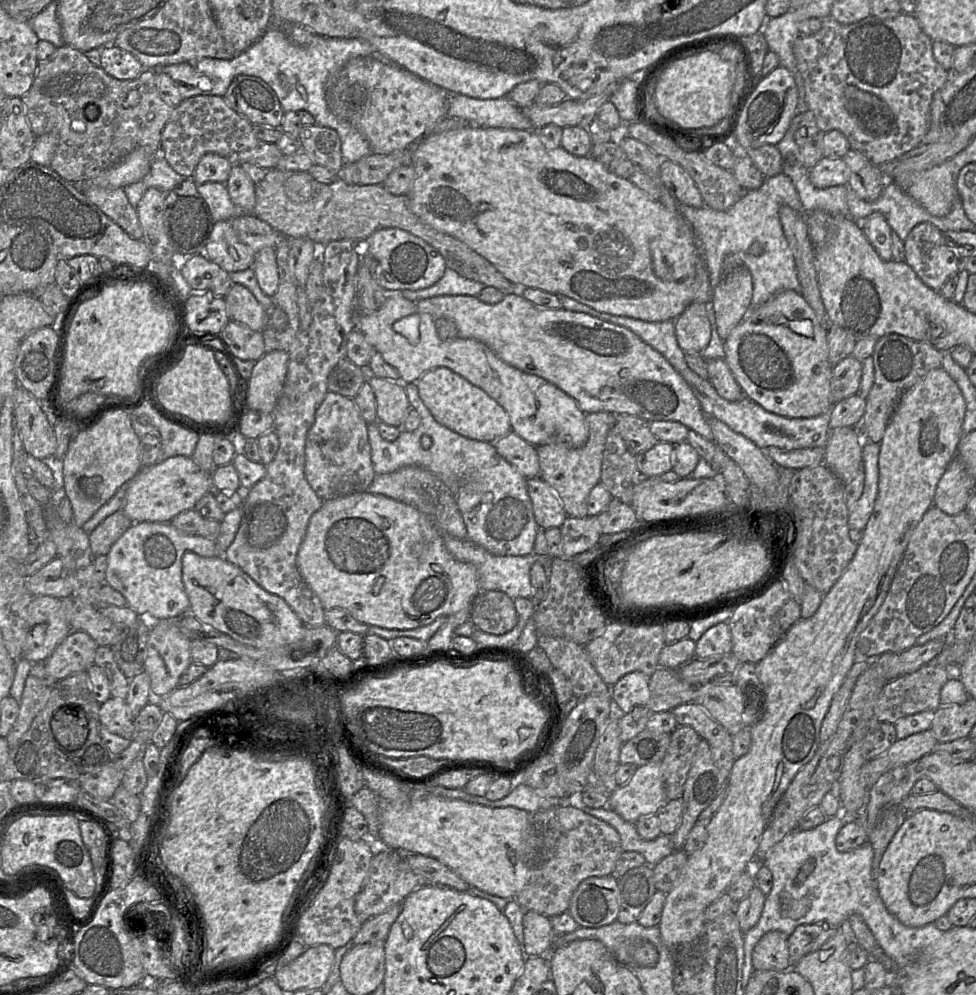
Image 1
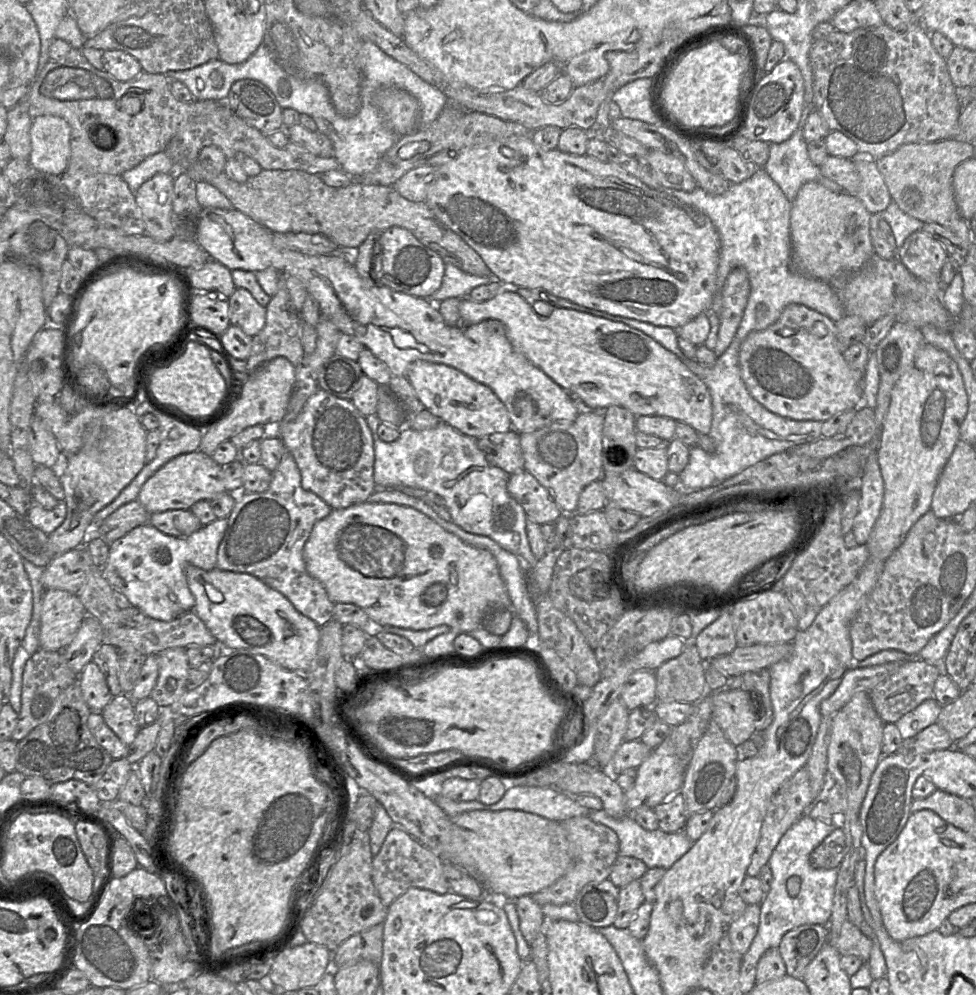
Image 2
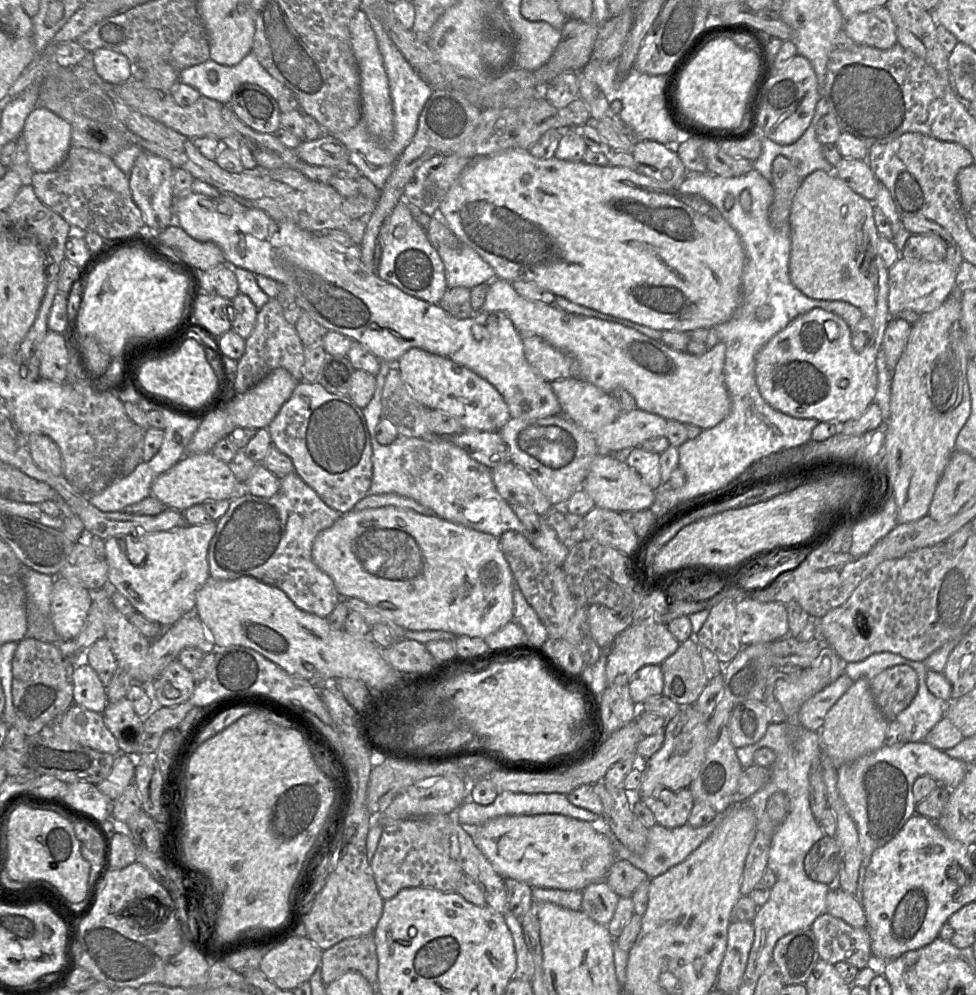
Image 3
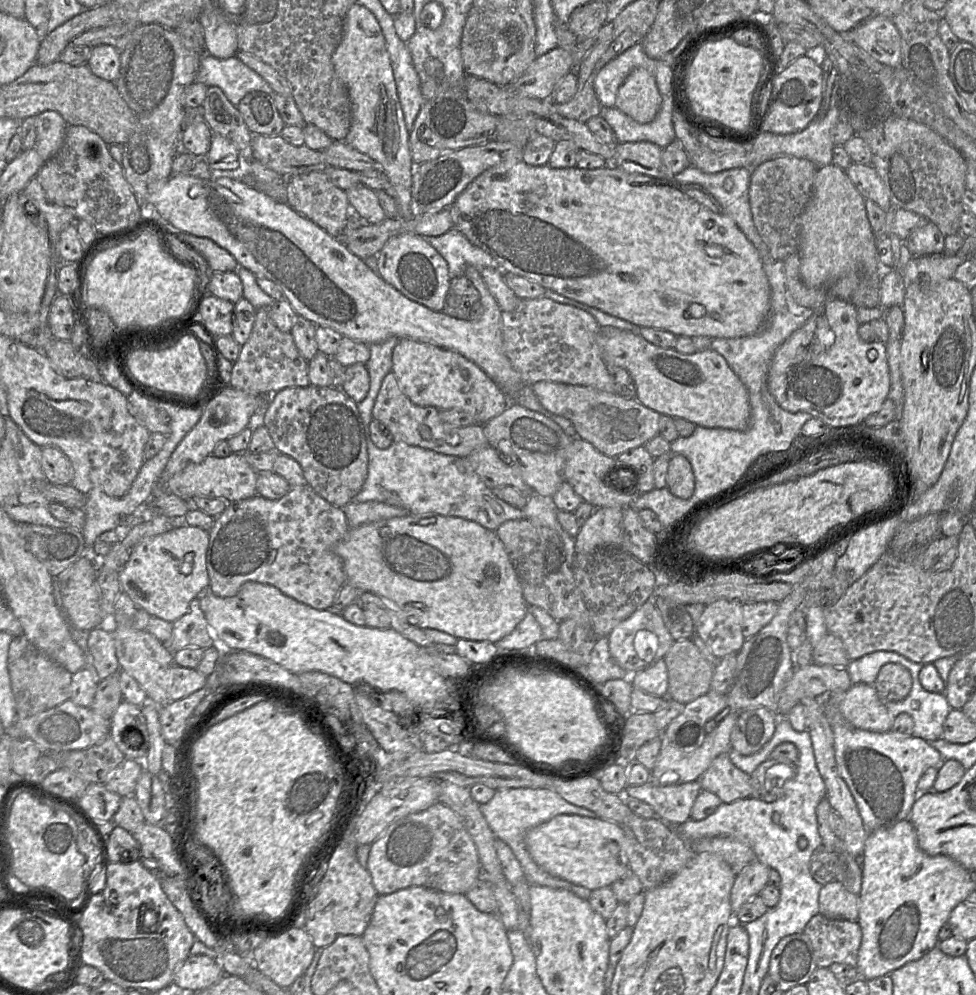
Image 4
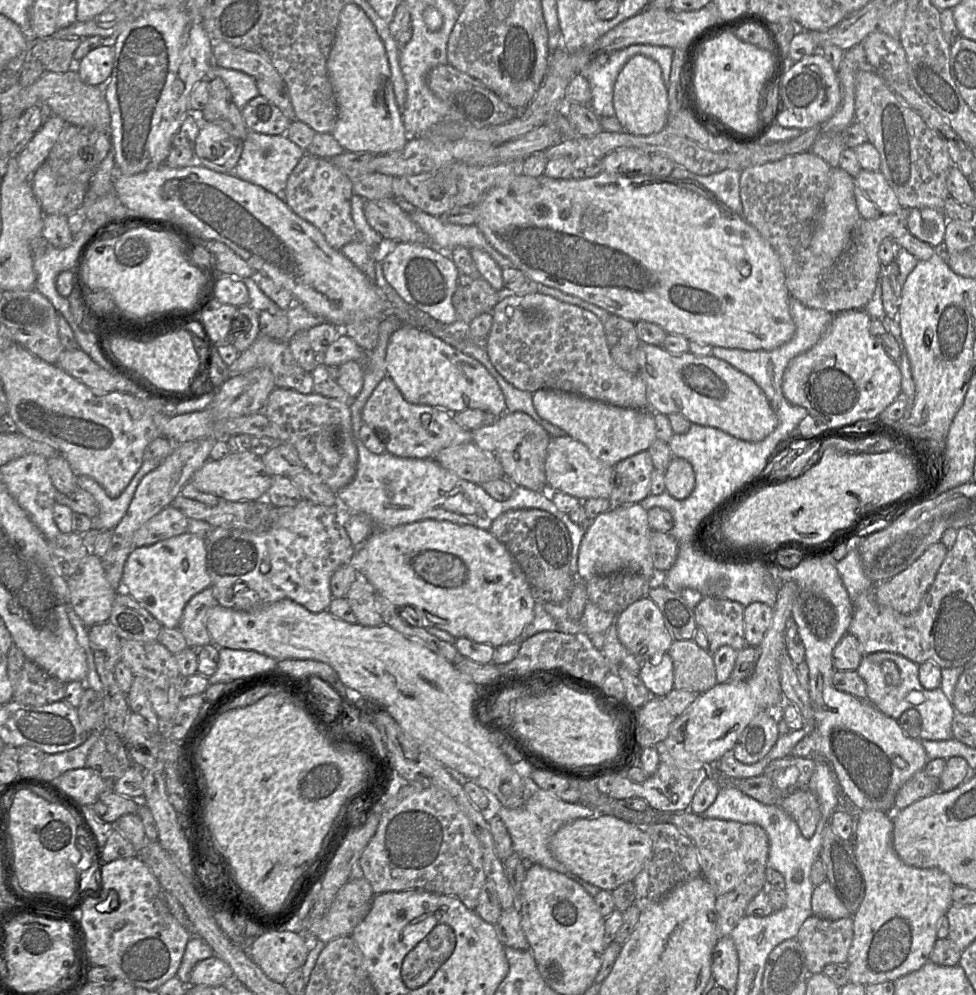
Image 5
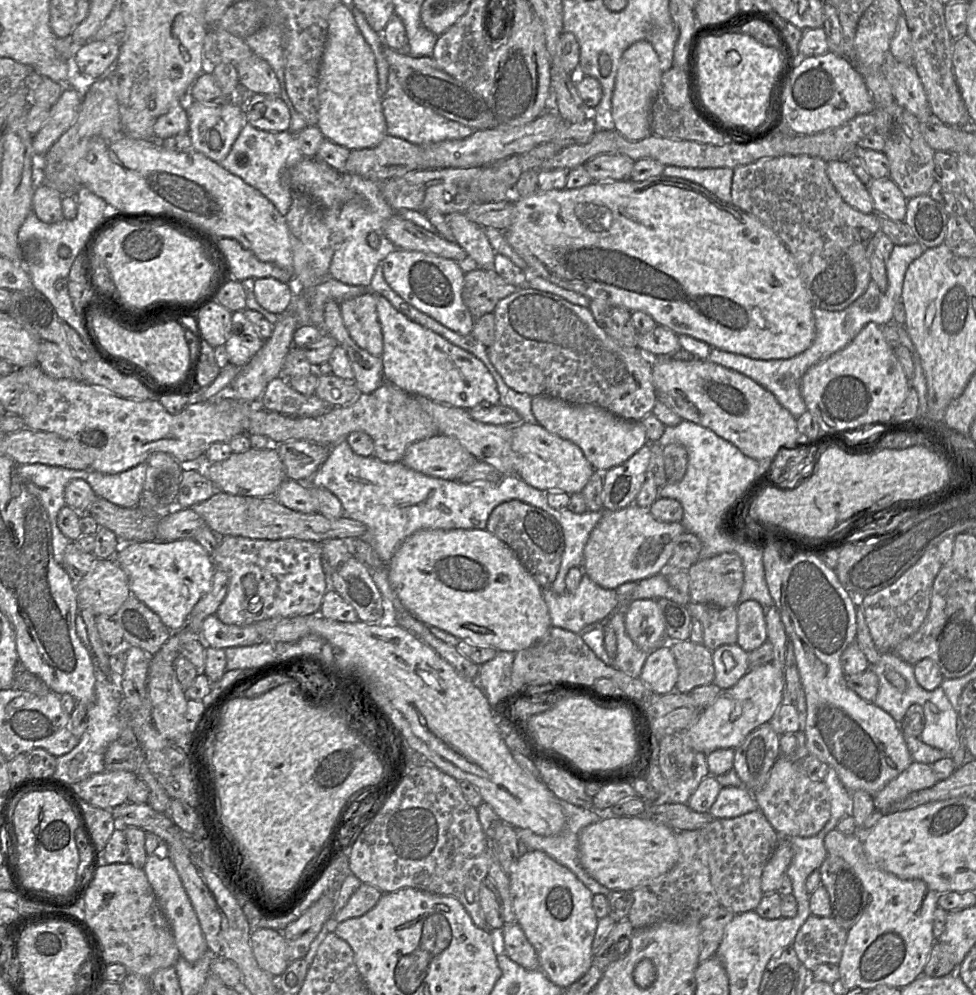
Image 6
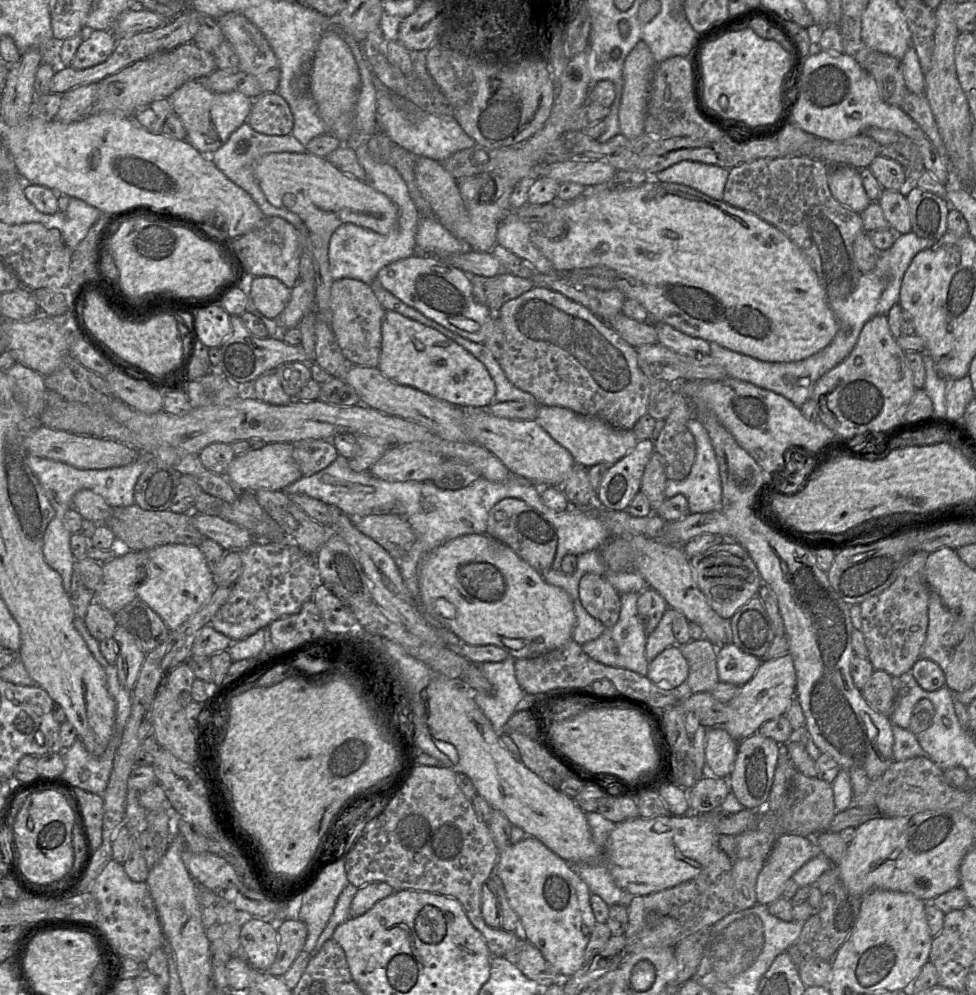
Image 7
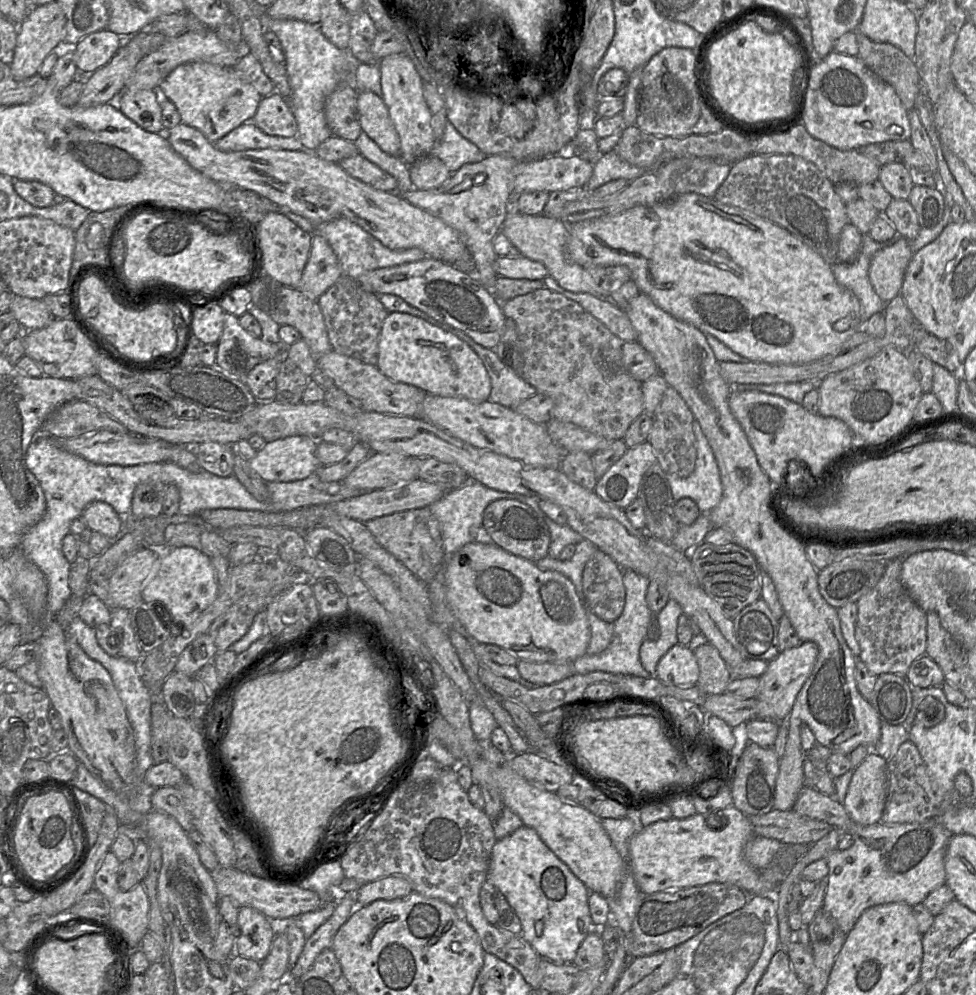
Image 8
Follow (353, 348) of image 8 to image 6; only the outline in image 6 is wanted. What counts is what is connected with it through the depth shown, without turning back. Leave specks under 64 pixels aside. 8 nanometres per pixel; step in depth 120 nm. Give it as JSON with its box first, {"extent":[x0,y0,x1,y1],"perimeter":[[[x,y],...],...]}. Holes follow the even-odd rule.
{"extent":[339,293,383,357],"perimeter":[[[366,293],[339,302],[340,313],[351,339],[363,350],[380,357],[383,335],[374,293]]]}

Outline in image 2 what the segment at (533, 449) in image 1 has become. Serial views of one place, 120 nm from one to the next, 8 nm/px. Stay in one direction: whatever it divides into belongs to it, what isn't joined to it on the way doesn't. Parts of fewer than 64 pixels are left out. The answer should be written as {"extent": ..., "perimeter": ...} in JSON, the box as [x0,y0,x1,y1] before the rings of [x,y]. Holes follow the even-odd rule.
{"extent":[477,430,524,475],"perimeter":[[[515,430],[480,438],[477,440],[477,446],[491,465],[508,474],[512,475],[524,470],[520,434]]]}

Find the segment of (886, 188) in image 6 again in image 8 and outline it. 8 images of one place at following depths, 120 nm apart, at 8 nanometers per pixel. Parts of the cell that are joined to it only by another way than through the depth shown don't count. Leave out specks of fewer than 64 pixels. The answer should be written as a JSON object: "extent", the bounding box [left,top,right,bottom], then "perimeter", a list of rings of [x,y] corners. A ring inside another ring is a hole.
{"extent":[882,198,921,241],"perimeter":[[[893,198],[882,214],[894,226],[900,236],[908,241],[917,237],[921,227],[916,212],[908,199]]]}

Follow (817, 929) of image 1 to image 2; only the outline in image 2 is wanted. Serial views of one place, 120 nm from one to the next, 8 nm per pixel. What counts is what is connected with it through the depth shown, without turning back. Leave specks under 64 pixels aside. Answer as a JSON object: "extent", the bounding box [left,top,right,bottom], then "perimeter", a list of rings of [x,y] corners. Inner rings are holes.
{"extent":[778,925,828,979],"perimeter":[[[802,925],[788,931],[778,947],[786,966],[786,974],[803,979],[805,969],[828,942],[828,938],[826,925]]]}

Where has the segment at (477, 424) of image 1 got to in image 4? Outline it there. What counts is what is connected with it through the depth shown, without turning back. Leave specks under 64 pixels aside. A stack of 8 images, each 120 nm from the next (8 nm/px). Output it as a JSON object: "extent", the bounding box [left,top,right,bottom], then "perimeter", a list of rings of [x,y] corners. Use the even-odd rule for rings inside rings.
{"extent":[392,338,510,425],"perimeter":[[[409,338],[397,341],[392,352],[392,370],[401,391],[418,406],[432,406],[439,410],[463,410],[470,414],[475,424],[484,425],[502,414],[510,405],[509,399],[493,380],[474,362],[456,351],[434,344],[419,342]]]}

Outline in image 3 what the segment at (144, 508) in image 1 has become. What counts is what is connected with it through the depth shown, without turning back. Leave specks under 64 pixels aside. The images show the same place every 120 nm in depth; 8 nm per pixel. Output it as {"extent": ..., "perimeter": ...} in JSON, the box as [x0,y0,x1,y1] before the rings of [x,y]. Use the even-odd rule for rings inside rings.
{"extent":[151,452,247,512],"perimeter":[[[211,452],[186,454],[175,466],[158,476],[151,487],[151,494],[167,508],[183,512],[207,500],[232,500],[247,491],[245,483],[237,480],[228,463],[217,459]]]}

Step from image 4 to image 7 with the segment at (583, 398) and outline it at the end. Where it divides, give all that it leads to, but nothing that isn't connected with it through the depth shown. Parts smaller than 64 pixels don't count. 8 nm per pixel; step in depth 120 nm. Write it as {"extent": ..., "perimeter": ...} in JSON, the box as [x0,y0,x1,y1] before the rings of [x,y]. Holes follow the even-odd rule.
{"extent":[535,405,638,468],"perimeter":[[[540,405],[535,422],[570,452],[576,464],[586,468],[600,463],[612,465],[633,450],[638,442],[632,430],[614,428],[600,418],[558,406]]]}

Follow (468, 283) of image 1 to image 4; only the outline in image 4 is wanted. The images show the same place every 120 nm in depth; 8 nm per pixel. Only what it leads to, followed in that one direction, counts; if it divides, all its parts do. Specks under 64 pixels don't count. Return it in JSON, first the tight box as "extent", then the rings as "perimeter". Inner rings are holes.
{"extent":[424,228,498,277],"perimeter":[[[451,228],[438,235],[424,237],[444,258],[452,277],[464,275],[467,266],[475,266],[479,270],[484,267],[498,268],[495,259],[472,244],[458,229]]]}

